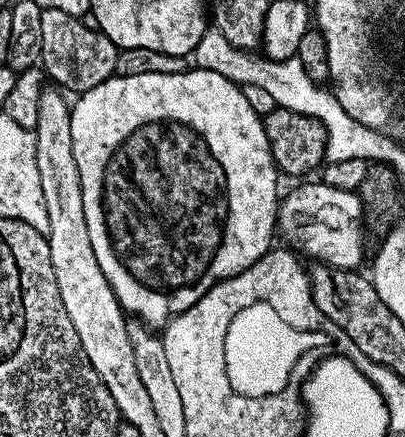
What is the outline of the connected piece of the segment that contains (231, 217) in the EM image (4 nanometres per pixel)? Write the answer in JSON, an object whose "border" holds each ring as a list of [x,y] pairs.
{"border":[[[204,67],[177,73],[114,74],[101,85],[82,92],[76,99],[79,100],[76,103],[74,100],[71,107],[73,161],[77,161],[77,173],[83,190],[85,221],[89,225],[89,245],[93,245],[93,257],[97,257],[97,265],[101,267],[101,273],[119,298],[124,312],[138,317],[152,329],[162,329],[173,316],[181,314],[185,309],[191,308],[198,299],[205,297],[205,293],[214,283],[220,283],[222,279],[249,269],[270,251],[277,229],[279,170],[271,159],[269,139],[265,137],[262,118],[253,113],[249,101],[245,101],[245,93],[240,84]]]}

